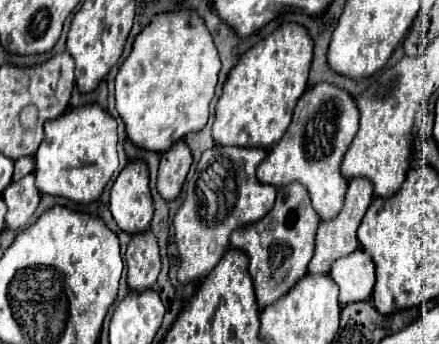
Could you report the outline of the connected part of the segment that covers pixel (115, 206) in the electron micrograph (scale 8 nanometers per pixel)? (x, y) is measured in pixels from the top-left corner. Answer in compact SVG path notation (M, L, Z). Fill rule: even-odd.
M134 159L120 171L110 189L110 211L118 227L130 235L142 233L150 227L154 203L148 185L148 165L140 159Z

